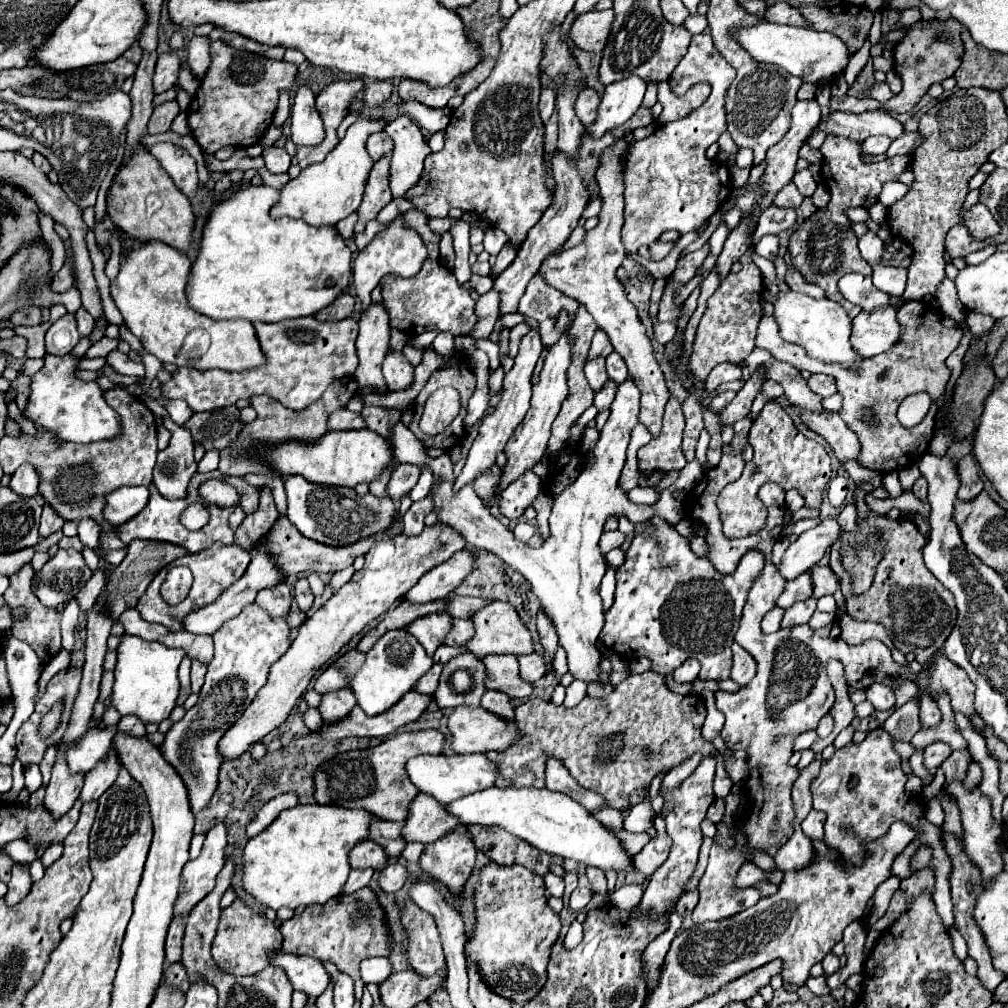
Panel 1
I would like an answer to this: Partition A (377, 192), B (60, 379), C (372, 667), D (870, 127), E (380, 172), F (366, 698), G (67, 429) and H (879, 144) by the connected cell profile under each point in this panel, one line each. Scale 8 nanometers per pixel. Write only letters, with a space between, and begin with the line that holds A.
A E
B G
C F
D
H

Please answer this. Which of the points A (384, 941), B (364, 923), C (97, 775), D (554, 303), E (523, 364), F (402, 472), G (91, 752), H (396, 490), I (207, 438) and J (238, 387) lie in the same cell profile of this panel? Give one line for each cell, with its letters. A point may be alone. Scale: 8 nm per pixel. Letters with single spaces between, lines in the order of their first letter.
A B
C
D
E
F H
G
I
J

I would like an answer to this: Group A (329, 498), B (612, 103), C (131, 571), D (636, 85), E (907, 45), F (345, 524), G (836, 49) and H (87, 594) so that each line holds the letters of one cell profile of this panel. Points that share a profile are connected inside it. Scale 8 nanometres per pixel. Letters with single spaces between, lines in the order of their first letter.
A F
B D
C
E
G
H

